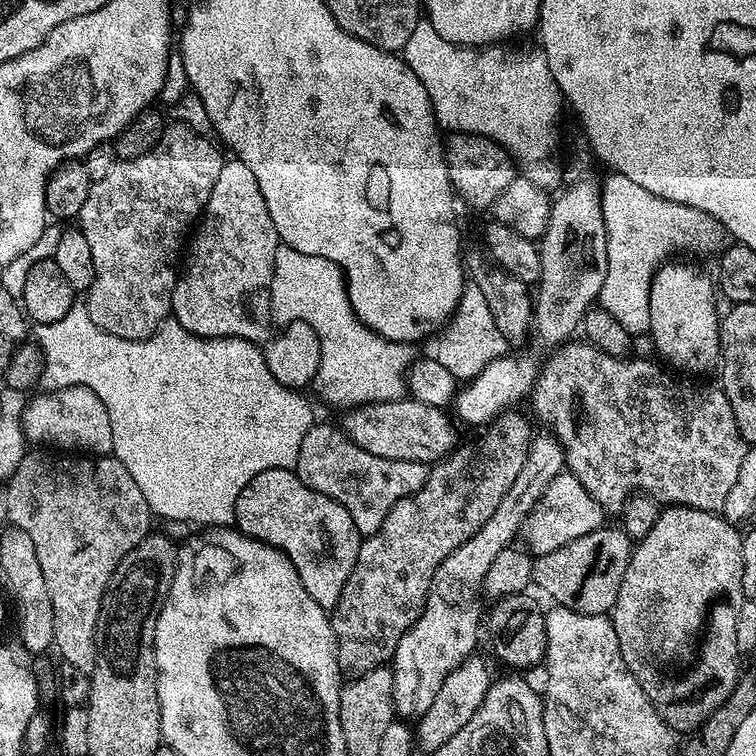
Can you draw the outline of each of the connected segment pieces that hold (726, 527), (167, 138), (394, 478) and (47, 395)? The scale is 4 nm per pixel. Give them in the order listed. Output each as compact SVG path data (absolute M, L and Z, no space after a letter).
M679 506L665 507L660 513L658 522L654 522L654 530L650 530L650 534L646 534L646 538L639 540L633 547L632 557L626 566L626 578L622 578L622 586L618 586L618 598L612 607L610 619L614 626L614 634L618 634L618 646L622 650L622 658L626 662L630 674L636 676L638 686L642 686L642 690L648 701L654 706L654 710L658 710L661 718L677 734L683 734L683 732L692 734L701 729L711 715L730 698L731 692L742 679L742 673L740 673L742 653L738 650L738 638L734 638L738 608L735 603L732 605L732 599L742 593L744 536L742 532L739 532L740 530L737 525L730 523L729 520L724 519L723 515L715 512Z
M169 123L154 150L142 154L142 158L117 160L110 166L106 178L93 183L78 217L78 231L90 245L90 254L94 254L96 277L86 293L88 316L94 326L118 338L147 340L169 319L178 265L190 229L201 219L210 198L210 190L214 190L214 182L218 182L218 174L225 161L225 157L220 156L221 149L208 139L207 135L195 132L187 124Z
M313 423L312 429L302 438L302 450L298 450L298 462L294 469L298 479L310 490L334 498L354 518L361 537L372 536L382 526L386 514L404 496L412 496L424 487L429 465L409 460L378 458L362 446L358 446L339 427L332 424Z
M86 386L59 388L56 392L41 391L23 407L22 425L25 441L36 446L53 444L53 449L67 450L72 454L107 456L112 452L114 434L110 430L110 414L102 406L102 398Z

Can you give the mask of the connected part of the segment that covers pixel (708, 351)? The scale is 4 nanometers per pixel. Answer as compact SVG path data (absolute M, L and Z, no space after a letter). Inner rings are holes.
M667 262L661 265L659 269L657 269L656 273L653 275L653 282L650 286L650 294L649 294L649 312L650 312L650 324L648 328L648 332L650 333L650 337L652 336L652 340L656 343L656 348L661 352L662 355L665 356L666 359L669 360L670 363L673 364L671 367L673 369L676 368L685 368L688 372L708 372L717 367L721 363L720 359L720 321L721 317L716 316L716 296L718 300L718 292L714 287L713 281L712 284L707 280L706 277L703 276L702 273L699 272L696 268L691 268L688 264L674 264L675 262Z

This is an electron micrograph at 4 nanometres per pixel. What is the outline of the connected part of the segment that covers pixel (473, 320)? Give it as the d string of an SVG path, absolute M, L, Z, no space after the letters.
M465 283L451 320L441 333L441 338L434 358L441 362L458 380L469 380L478 375L500 356L507 355L508 338L502 334L494 323L493 314L486 303L486 296L474 283Z

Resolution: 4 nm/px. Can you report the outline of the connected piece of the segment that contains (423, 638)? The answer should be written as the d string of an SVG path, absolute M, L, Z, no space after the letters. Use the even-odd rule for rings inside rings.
M505 498L498 506L498 510L494 510L494 514L488 519L486 526L479 528L465 544L455 548L445 558L442 566L438 566L438 570L430 582L430 590L422 614L413 622L408 633L402 638L402 642L398 642L396 652L390 661L392 706L397 717L408 718L404 716L413 716L413 718L419 718L423 716L426 710L430 710L430 702L434 702L434 698L438 698L438 690L442 690L442 682L446 682L449 674L475 653L472 651L476 648L476 635L479 632L481 635L482 632L482 612L480 616L480 608L476 603L479 602L480 596L482 597L484 579L488 571L499 561L500 555L511 545L508 543L515 536L517 539L522 528L520 504L512 499Z

